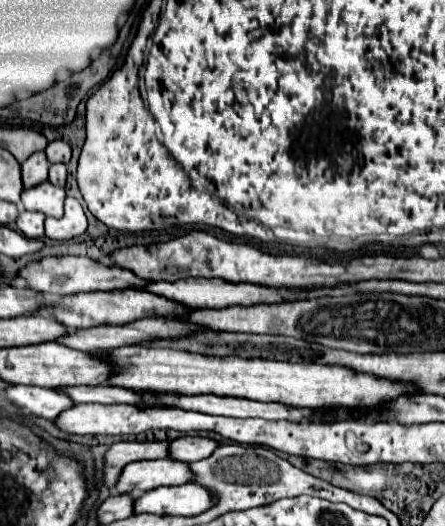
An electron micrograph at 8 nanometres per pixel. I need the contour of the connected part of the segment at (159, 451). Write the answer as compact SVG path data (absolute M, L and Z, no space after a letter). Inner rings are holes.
M168 440L162 442L116 442L106 452L106 486L114 488L120 470L136 460L156 460L168 456Z

